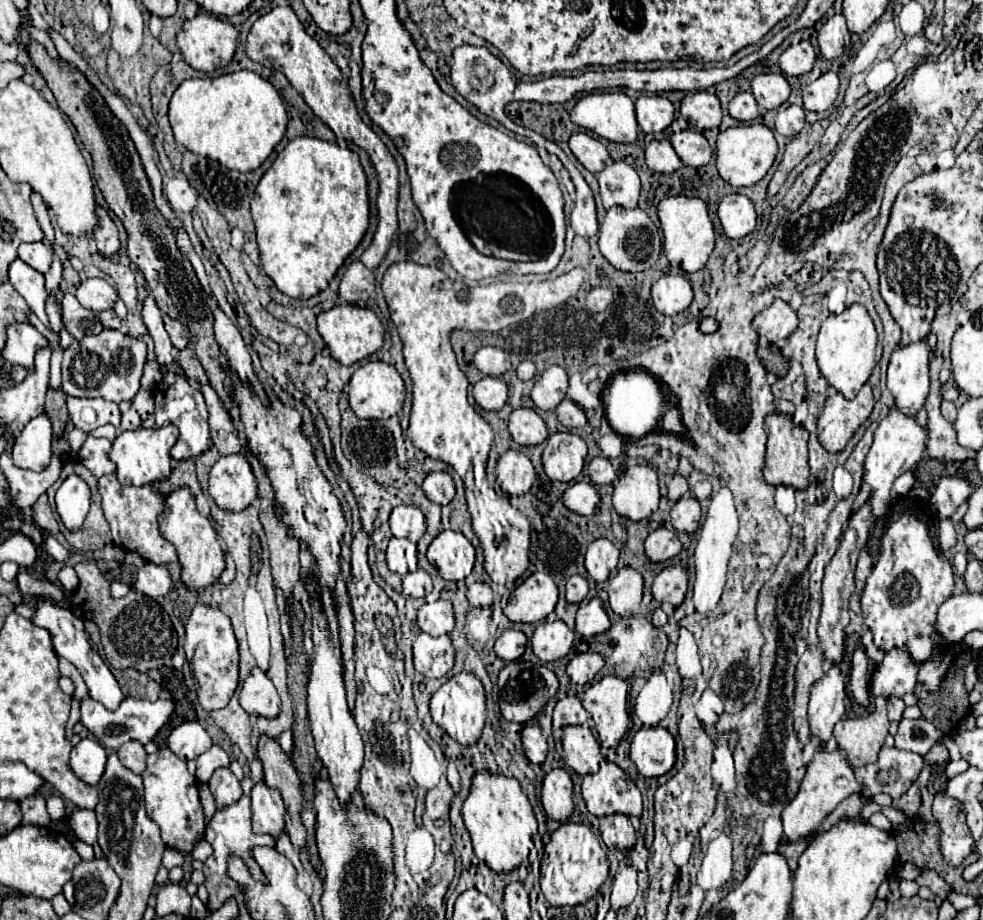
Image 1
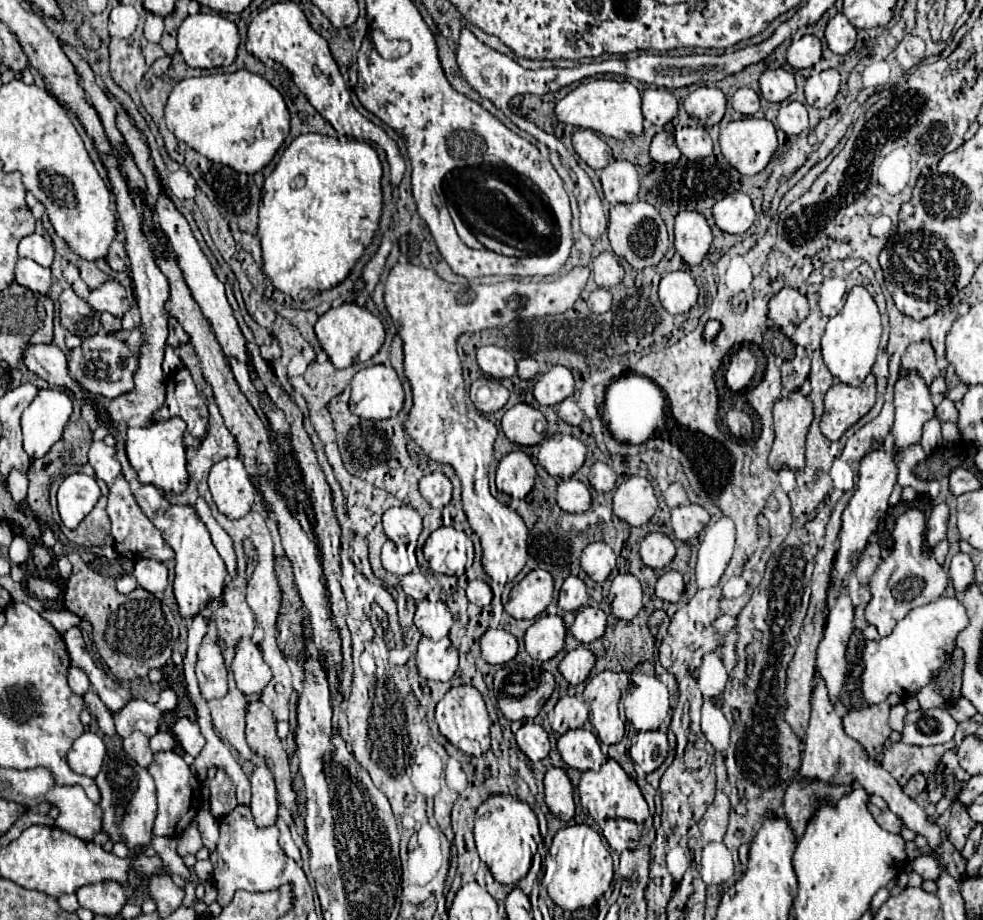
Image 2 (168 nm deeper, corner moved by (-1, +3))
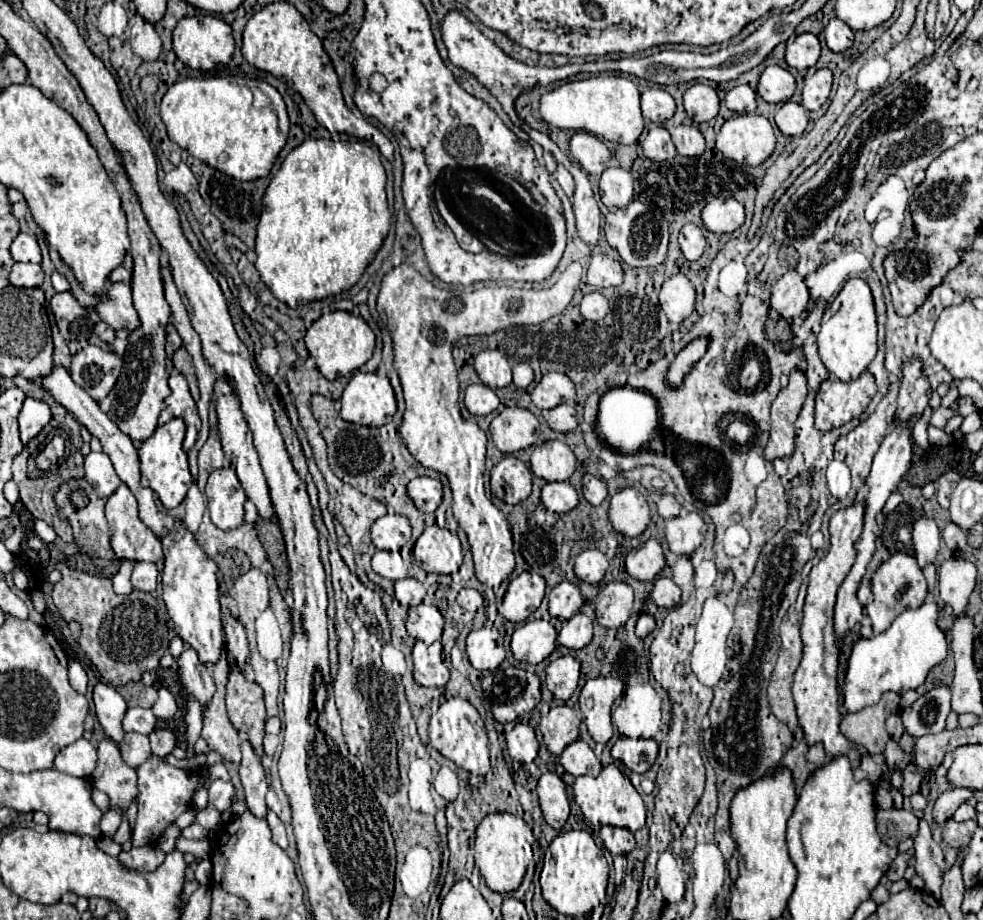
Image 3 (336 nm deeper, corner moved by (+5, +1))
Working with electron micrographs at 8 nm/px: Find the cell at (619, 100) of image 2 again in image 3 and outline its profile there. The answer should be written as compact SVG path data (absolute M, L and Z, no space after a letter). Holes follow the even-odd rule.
M590 76L578 82L566 82L560 88L546 92L540 100L542 118L556 128L586 130L610 142L634 144L644 130L640 114L640 94L636 84L626 76Z

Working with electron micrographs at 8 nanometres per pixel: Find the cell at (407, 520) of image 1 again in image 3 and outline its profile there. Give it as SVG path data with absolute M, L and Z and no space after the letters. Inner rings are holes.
M384 514L372 524L372 542L378 550L398 552L412 534L410 520L402 514Z

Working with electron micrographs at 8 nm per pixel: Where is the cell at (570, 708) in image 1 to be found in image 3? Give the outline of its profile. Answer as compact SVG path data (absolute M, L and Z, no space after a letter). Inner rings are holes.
M562 704L550 708L550 712L542 718L540 732L544 736L548 750L558 756L570 742L578 738L578 726L580 718L576 714L576 708Z

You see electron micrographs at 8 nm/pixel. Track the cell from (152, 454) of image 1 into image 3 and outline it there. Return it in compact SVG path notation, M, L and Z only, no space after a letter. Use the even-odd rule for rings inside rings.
M172 418L168 424L164 426L158 426L154 436L150 436L148 440L142 442L142 446L138 448L138 460L140 460L140 484L142 486L148 486L152 488L160 502L172 510L176 508L188 488L194 484L192 480L192 474L188 470L188 460L186 460L186 452L182 450L182 440L184 440L184 432L186 432L186 426L180 418Z

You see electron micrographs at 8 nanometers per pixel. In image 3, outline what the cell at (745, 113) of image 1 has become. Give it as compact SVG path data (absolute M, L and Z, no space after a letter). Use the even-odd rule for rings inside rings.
M734 86L724 98L726 106L738 114L752 114L756 110L756 94L750 86Z

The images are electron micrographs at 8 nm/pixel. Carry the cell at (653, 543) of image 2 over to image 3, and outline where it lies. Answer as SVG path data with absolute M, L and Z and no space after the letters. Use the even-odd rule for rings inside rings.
M648 538L626 556L626 570L636 580L654 580L664 564L664 550L656 538Z

